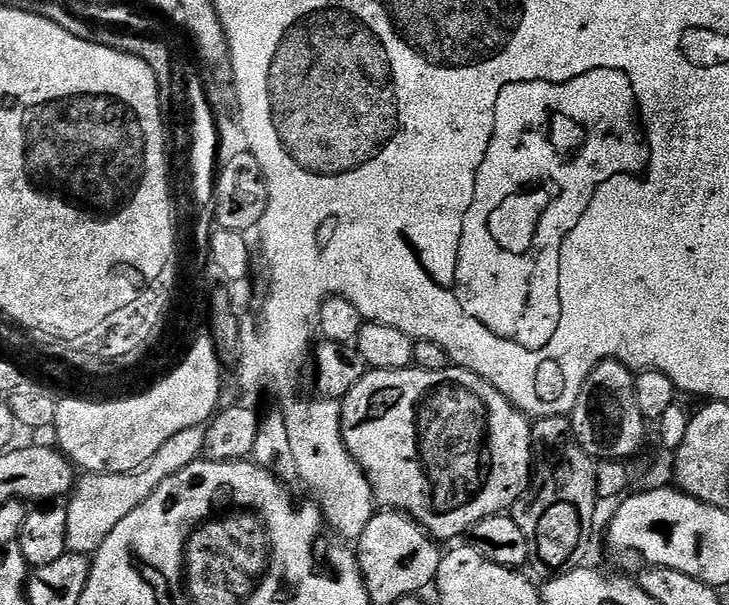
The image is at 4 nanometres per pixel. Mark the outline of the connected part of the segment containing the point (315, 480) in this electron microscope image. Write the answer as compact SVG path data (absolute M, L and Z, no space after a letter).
M288 396L282 405L290 430L290 446L294 449L296 475L301 481L304 479L305 486L316 495L315 503L322 509L327 525L358 538L374 514L372 487L356 459L348 453L341 405L332 398L319 399Z

